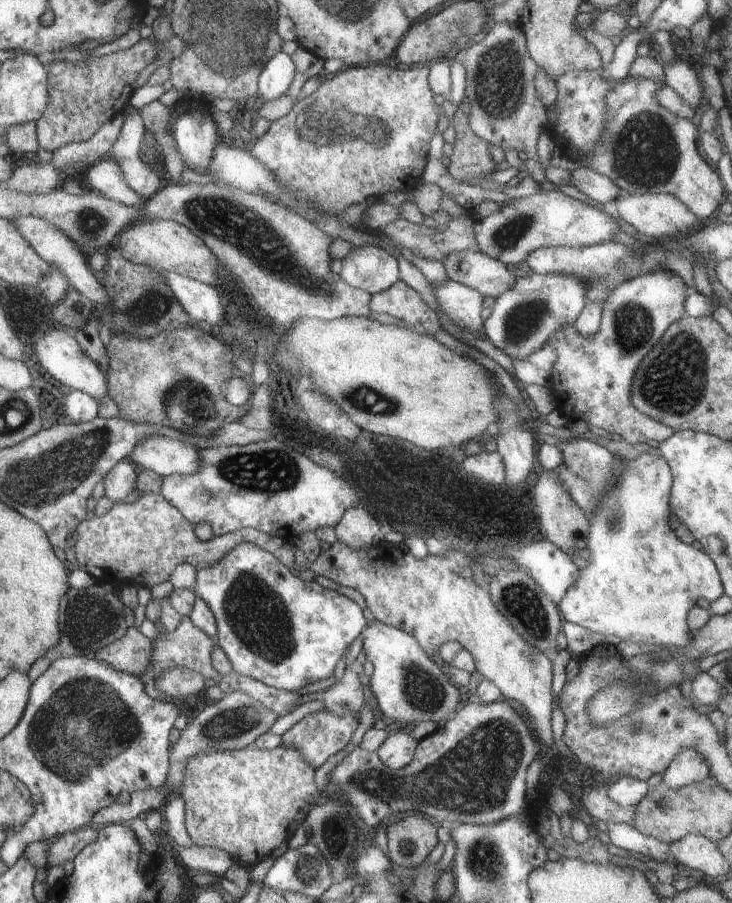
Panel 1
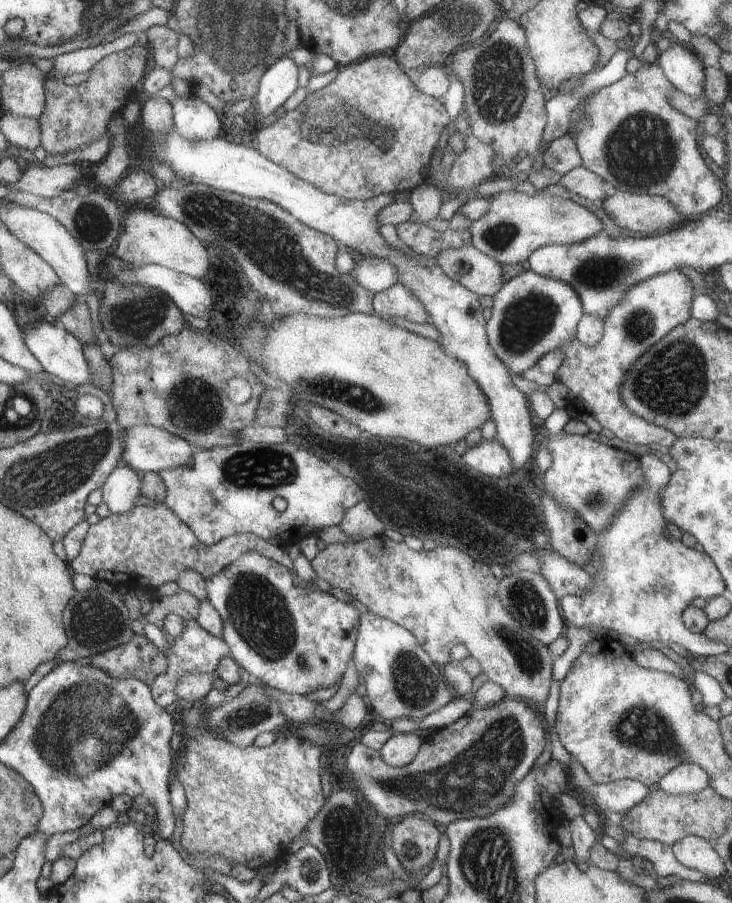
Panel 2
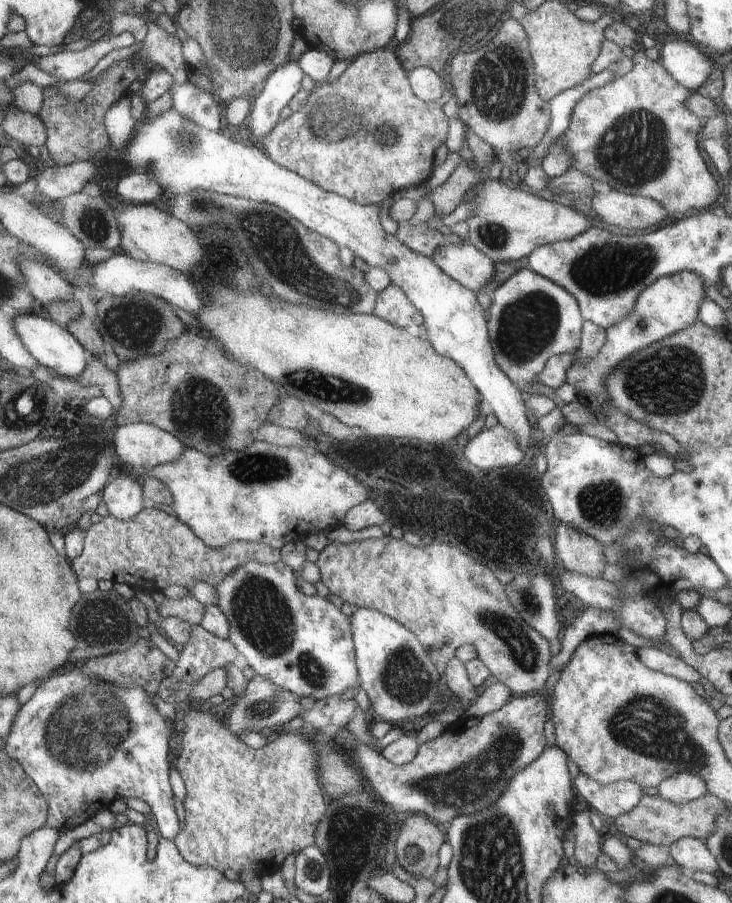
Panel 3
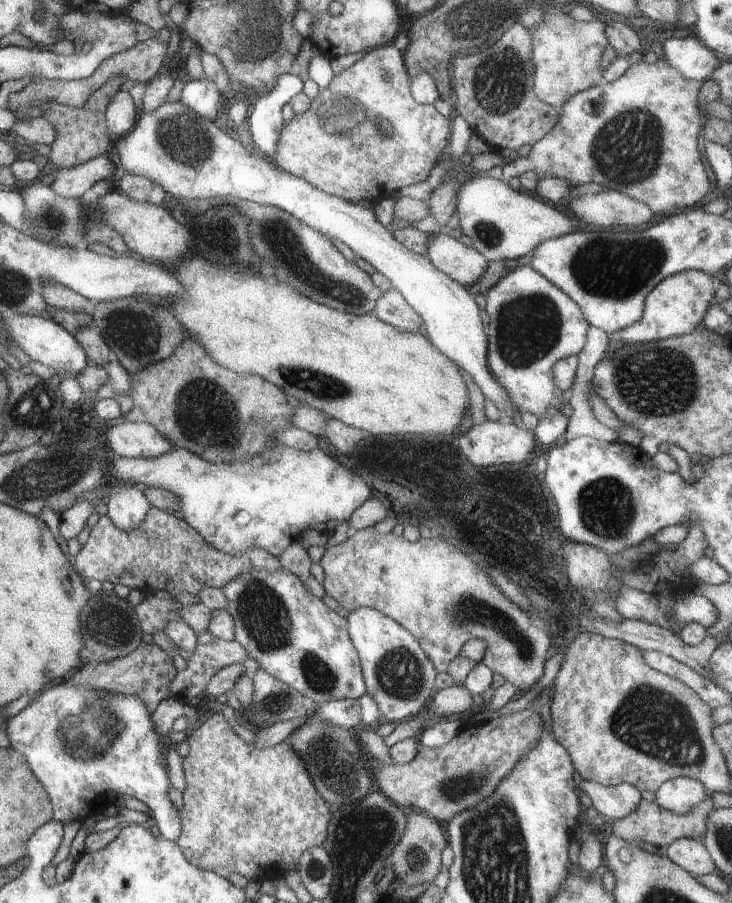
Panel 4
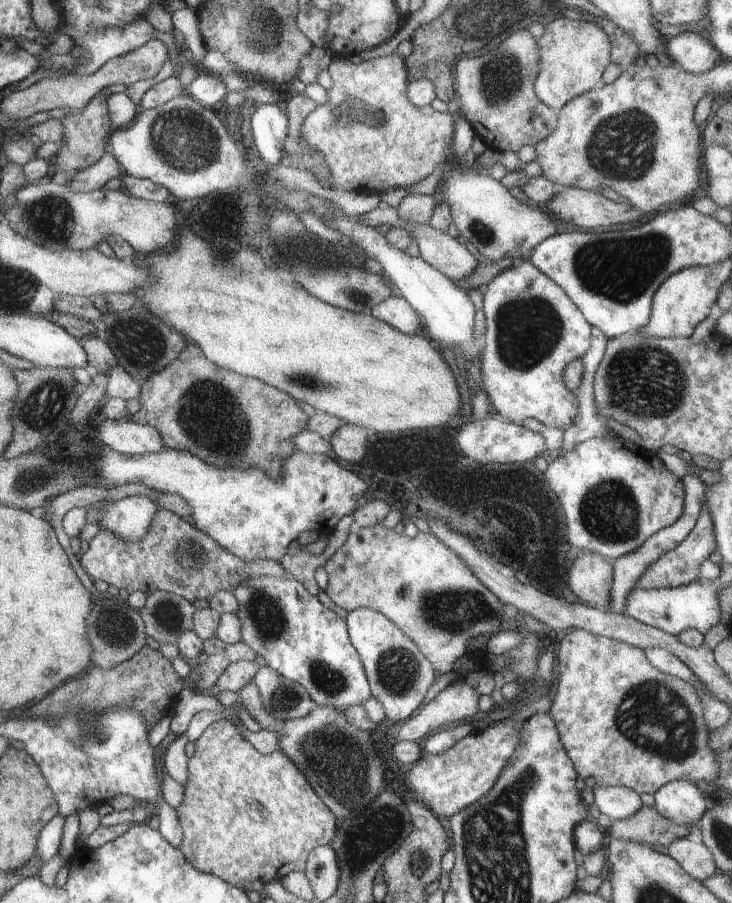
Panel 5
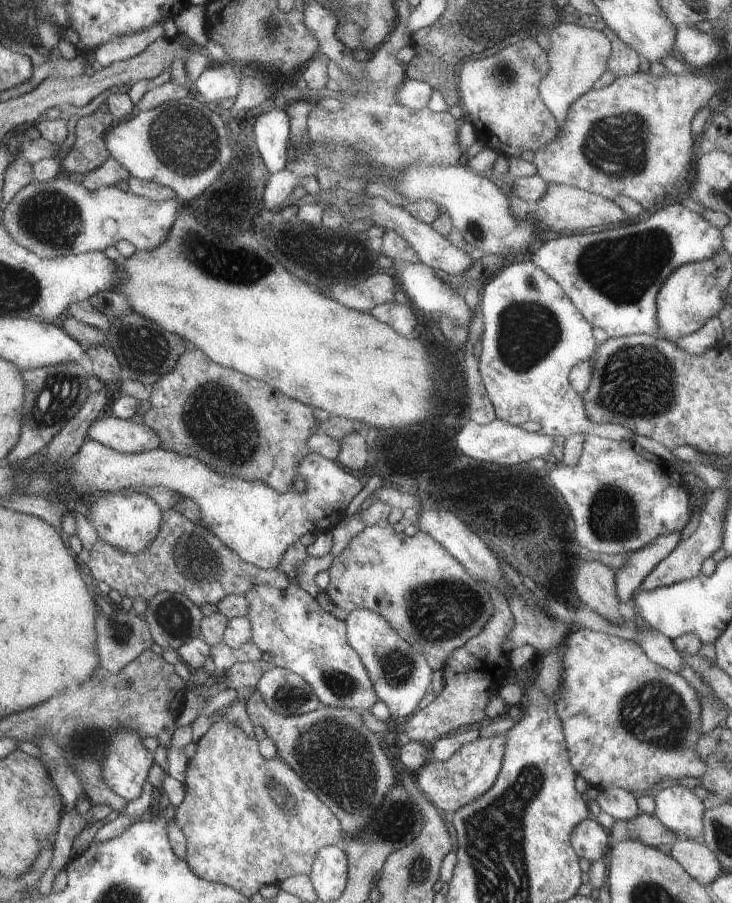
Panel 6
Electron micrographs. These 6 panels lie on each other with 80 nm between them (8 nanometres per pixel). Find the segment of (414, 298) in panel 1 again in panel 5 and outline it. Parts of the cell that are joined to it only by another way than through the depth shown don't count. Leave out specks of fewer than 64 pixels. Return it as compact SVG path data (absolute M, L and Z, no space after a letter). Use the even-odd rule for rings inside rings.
M391 296L380 305L376 305L370 312L374 318L381 319L397 328L404 334L418 334L422 322L421 315L410 306L404 298Z

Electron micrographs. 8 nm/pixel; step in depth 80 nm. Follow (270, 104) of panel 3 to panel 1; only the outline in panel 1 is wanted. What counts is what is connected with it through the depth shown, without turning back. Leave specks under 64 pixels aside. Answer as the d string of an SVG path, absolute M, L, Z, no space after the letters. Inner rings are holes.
M281 52L270 58L270 62L266 62L266 69L261 73L261 89L258 90L264 103L290 93L296 72L294 62L288 54Z

